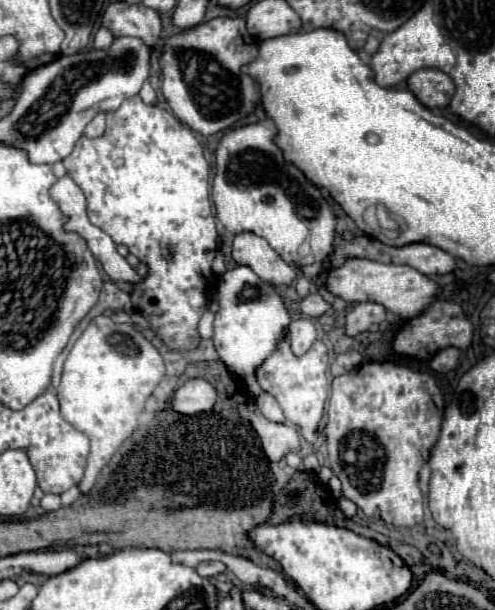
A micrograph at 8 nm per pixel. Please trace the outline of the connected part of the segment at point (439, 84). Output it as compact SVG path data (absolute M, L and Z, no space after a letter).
M421 68L407 80L407 88L427 108L445 108L455 92L453 80L437 68Z

